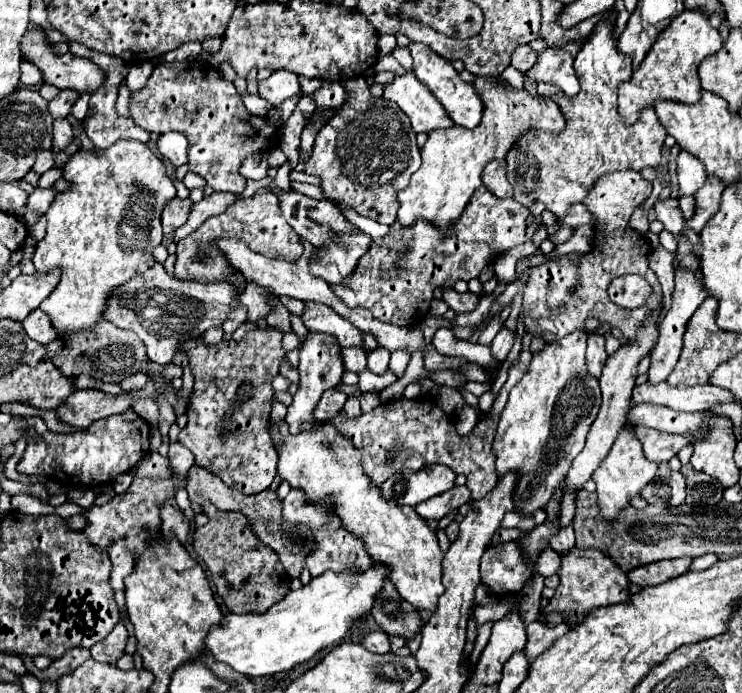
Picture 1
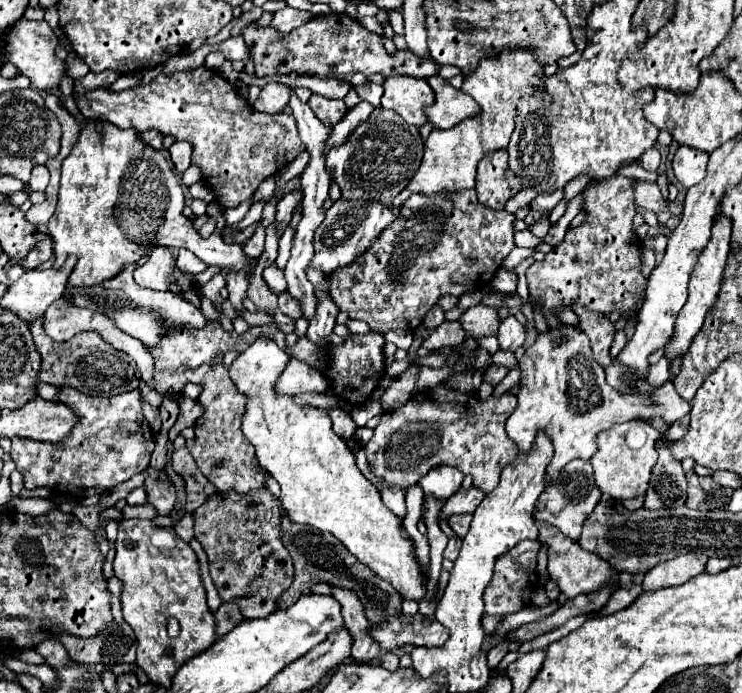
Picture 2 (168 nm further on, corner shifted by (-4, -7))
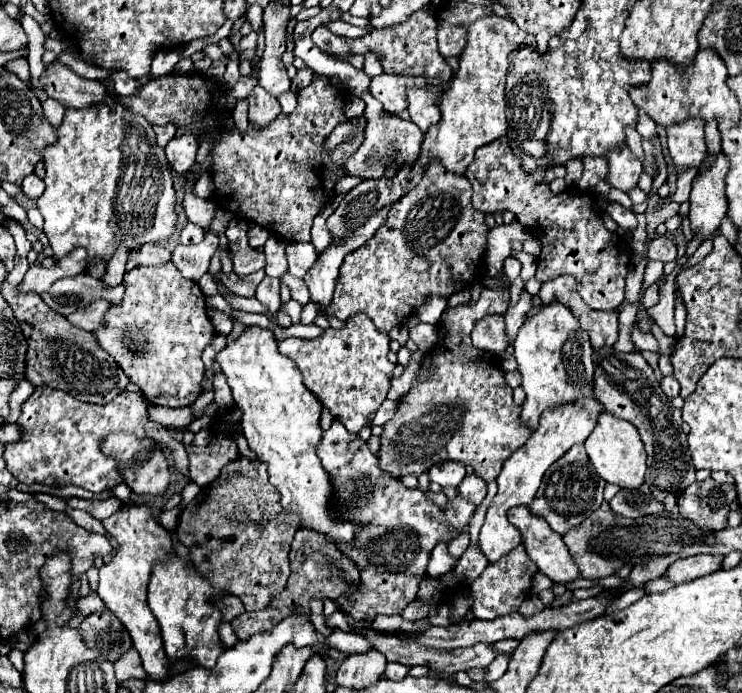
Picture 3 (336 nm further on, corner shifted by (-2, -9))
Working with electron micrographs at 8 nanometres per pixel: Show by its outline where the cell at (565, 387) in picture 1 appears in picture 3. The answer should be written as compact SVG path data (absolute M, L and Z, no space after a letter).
M550 303L536 315L526 319L514 341L514 357L518 361L522 389L526 393L520 421L530 431L536 429L542 411L566 403L594 399L592 351L594 349L588 341L586 331L580 329L580 323L572 315L572 311L568 307L562 307L560 303Z

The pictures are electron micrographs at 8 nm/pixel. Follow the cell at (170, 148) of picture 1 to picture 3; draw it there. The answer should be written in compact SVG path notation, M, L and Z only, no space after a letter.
M182 133L180 137L174 137L164 149L168 163L180 175L192 167L196 151L198 151L198 139L192 133Z

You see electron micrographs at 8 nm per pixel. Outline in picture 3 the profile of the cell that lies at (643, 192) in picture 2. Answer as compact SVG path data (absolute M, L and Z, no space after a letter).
M616 147L614 151L610 151L608 159L608 183L620 191L630 191L638 187L638 177L642 173L642 163L630 153L630 149L624 147Z

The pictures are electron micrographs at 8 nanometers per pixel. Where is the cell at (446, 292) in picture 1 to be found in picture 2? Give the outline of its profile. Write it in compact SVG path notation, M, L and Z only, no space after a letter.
M476 305L476 307L470 307L460 317L460 323L470 333L472 339L480 341L484 337L496 335L498 325L500 325L500 317L498 317L498 311L496 309L486 307L486 305Z

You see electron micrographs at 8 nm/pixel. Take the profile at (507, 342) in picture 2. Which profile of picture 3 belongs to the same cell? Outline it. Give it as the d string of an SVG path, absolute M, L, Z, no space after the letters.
M522 291L520 301L504 313L504 319L506 319L506 335L508 335L510 343L514 343L514 335L516 335L518 329L522 327L522 323L524 323L524 319L526 319L526 313L528 313L528 309L532 307L530 299L532 299L532 295L528 295L526 291Z

